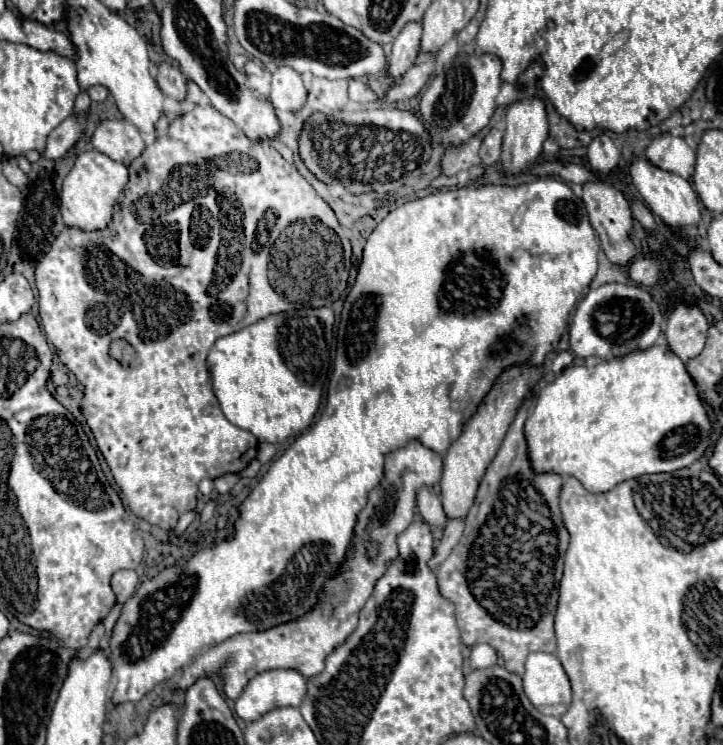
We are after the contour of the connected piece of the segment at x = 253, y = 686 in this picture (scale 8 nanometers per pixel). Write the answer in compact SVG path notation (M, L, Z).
M265 671L247 683L235 701L235 713L245 723L251 723L275 707L299 707L305 697L305 683L307 679L297 671Z

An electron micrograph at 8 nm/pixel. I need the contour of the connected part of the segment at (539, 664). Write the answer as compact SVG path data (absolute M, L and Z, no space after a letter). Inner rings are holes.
M531 653L525 661L523 689L533 707L543 715L561 717L571 705L571 685L553 653Z

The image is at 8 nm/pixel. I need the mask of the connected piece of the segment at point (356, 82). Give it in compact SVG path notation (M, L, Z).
M351 79L349 81L349 99L357 101L357 103L373 103L375 101L375 93L369 89L369 85L361 79Z

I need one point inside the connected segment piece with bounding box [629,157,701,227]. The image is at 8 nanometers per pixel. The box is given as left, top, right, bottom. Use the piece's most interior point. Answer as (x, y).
(671, 197)

